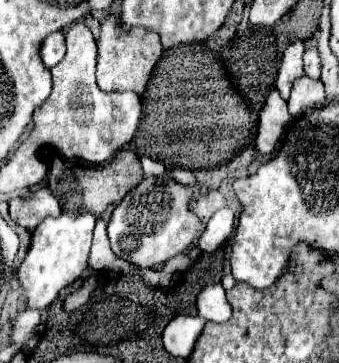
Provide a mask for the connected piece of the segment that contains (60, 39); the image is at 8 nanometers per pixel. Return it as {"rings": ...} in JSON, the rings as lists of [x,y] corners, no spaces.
{"rings":[[[62,31],[50,33],[44,39],[44,43],[40,45],[40,57],[48,69],[58,65],[62,61],[64,53],[66,53],[66,47],[64,47],[64,33]]]}

